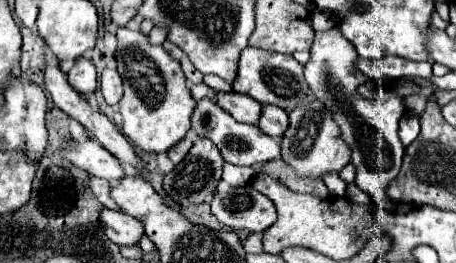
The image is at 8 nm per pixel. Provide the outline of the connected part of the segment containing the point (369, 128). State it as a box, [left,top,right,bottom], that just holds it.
[304,28,406,210]

